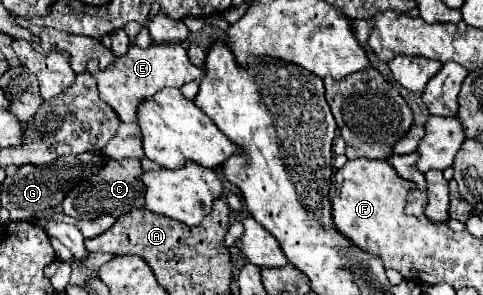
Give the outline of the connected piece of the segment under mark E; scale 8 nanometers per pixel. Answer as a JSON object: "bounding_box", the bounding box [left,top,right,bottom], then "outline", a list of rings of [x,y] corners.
{"bounding_box":[86,44,202,122],"outline":[[[130,44],[128,52],[124,56],[116,56],[116,60],[108,68],[102,70],[96,66],[96,62],[90,62],[86,70],[96,78],[100,98],[104,98],[104,102],[108,102],[108,106],[116,110],[120,122],[134,122],[138,102],[156,94],[156,90],[164,86],[180,88],[186,82],[202,78],[202,70],[190,62],[186,50],[180,44],[164,44],[164,46],[154,44],[150,48]]]}

